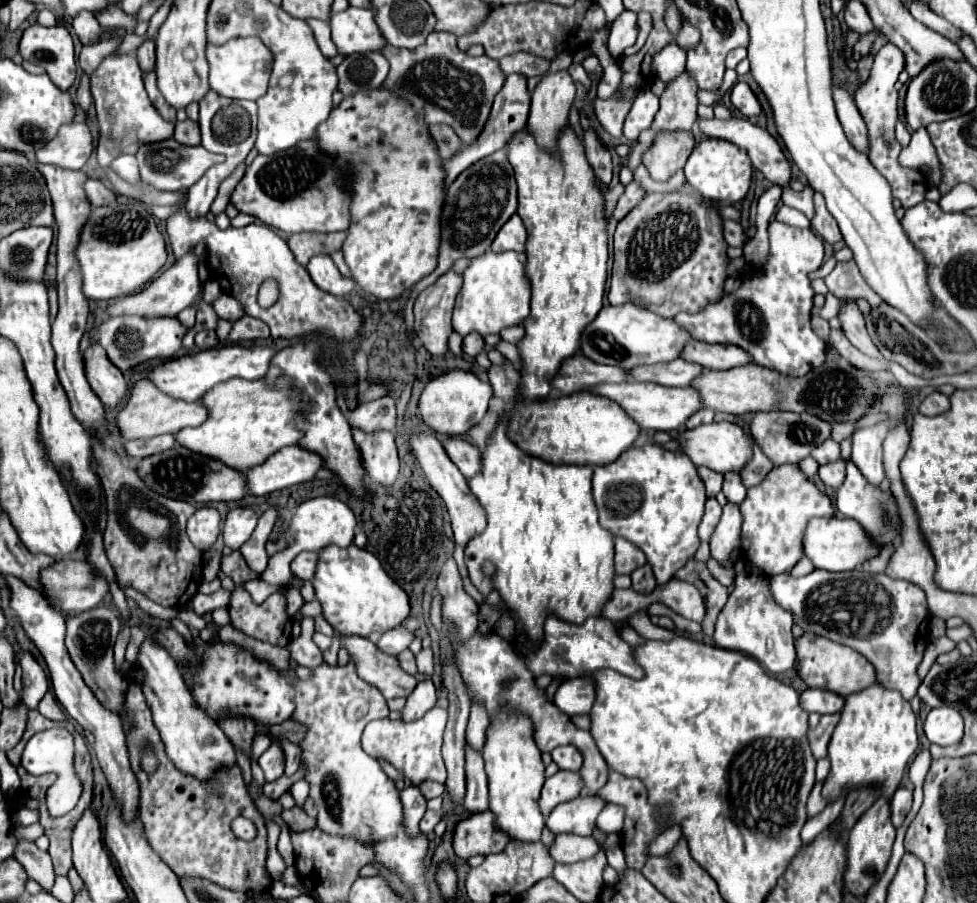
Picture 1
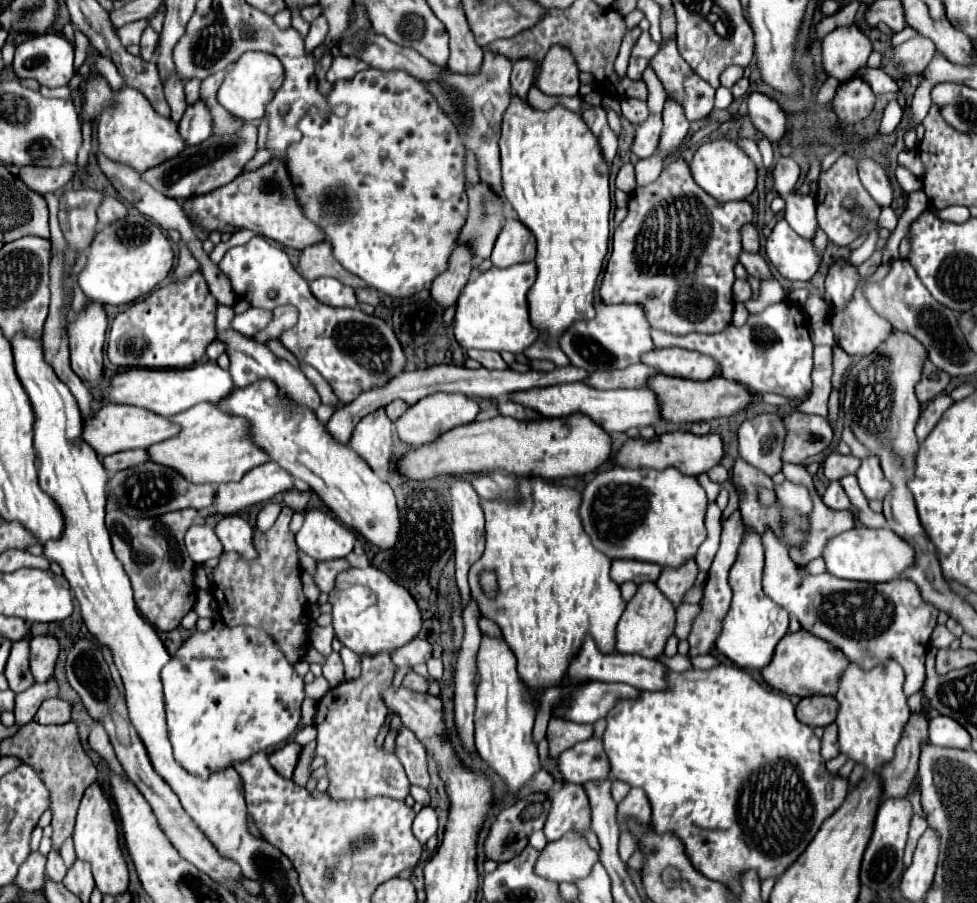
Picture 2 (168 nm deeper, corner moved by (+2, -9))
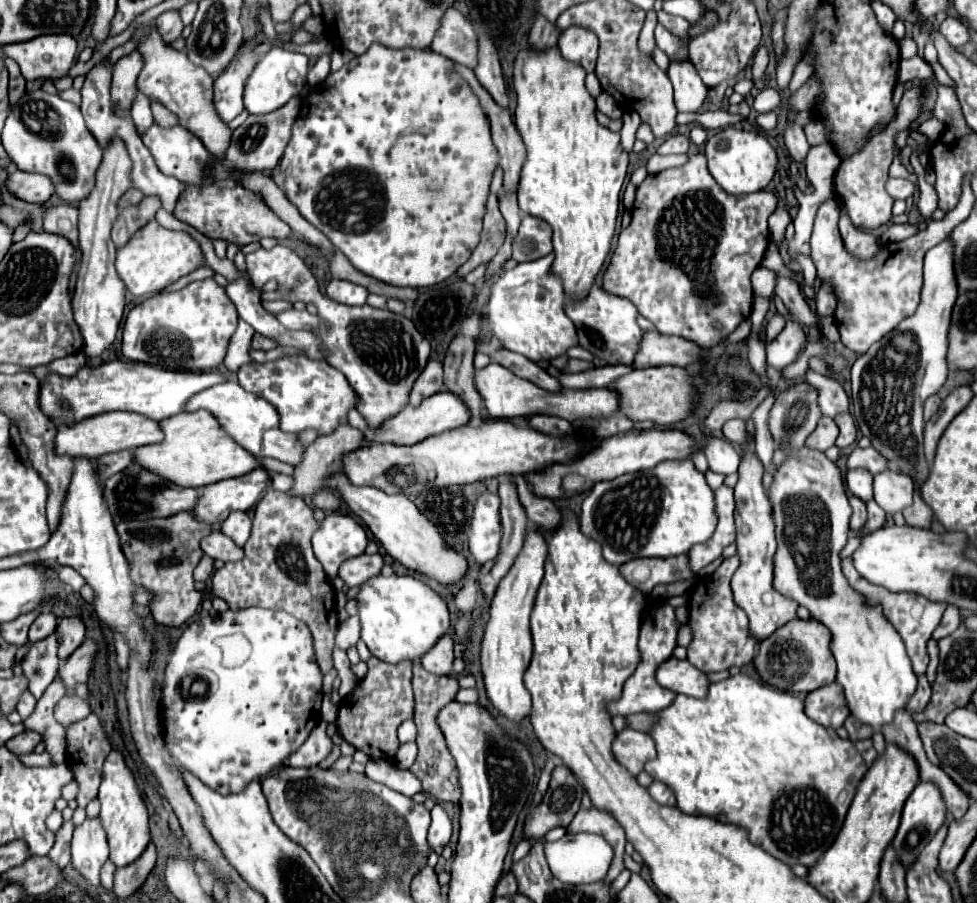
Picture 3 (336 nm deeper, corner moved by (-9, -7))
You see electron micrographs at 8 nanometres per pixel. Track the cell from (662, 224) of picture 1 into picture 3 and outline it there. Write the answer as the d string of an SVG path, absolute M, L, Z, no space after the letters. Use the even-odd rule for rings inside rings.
M694 153L690 155L688 163L680 165L680 167L672 167L672 169L664 169L656 175L648 175L644 179L644 183L638 187L636 191L636 203L634 203L634 209L632 209L632 223L620 231L618 235L618 245L616 245L616 251L610 259L610 265L604 273L604 291L612 293L612 295L618 295L618 297L624 297L628 301L632 301L640 315L644 315L646 319L650 319L656 329L662 333L662 335L678 335L678 337L684 337L688 341L696 341L702 349L712 349L720 343L726 341L726 337L744 321L750 317L750 309L752 309L752 287L750 287L750 275L752 271L760 265L762 261L762 255L768 247L768 217L774 213L776 209L776 195L770 193L770 191L758 191L758 193L752 193L752 195L726 195L724 189L714 181L714 177L708 173L706 169L706 157L702 153ZM714 321L720 321L722 323L722 329L714 329L712 323Z

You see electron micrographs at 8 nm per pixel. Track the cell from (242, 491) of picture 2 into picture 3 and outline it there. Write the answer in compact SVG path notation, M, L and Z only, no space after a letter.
M256 467L252 473L246 473L236 479L224 479L202 489L202 501L198 501L198 509L194 515L200 521L214 525L222 523L232 511L248 511L252 509L262 493L268 489L268 481L272 473L264 467Z

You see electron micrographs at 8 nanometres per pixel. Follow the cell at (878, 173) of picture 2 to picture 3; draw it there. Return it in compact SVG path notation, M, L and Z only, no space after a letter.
M888 177L886 181L886 191L892 199L908 199L914 193L914 185L908 179L894 179Z

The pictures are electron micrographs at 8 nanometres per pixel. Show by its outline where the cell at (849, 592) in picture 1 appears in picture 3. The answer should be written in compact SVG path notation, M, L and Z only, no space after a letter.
M842 559L842 573L844 577L848 579L848 583L852 585L854 591L858 591L864 601L870 605L870 607L876 607L880 605L882 611L884 611L884 617L894 625L894 629L900 633L900 637L904 639L906 647L908 647L908 653L910 653L910 659L914 663L914 673L916 677L922 677L926 675L926 667L928 667L928 651L926 651L926 643L930 641L932 637L932 631L940 625L942 621L942 613L944 609L948 607L948 603L944 601L928 601L926 597L918 595L918 593L894 593L894 591L888 591L884 587L878 587L878 585L872 585L870 581L862 579L862 575L858 575L858 571L854 569L852 561L850 559Z

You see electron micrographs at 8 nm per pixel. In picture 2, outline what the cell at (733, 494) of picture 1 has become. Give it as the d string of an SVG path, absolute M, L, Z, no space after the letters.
M721 463L715 465L715 467L711 467L711 471L707 471L707 475L715 483L727 483L729 481L729 471Z

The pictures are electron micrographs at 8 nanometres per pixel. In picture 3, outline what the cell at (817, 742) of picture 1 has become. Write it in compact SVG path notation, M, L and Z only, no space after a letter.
M852 715L846 719L844 727L846 727L846 731L848 731L848 739L850 739L852 743L856 743L856 741L860 741L860 739L868 739L868 737L872 737L870 729L866 729L864 725L858 725L858 721L854 721Z

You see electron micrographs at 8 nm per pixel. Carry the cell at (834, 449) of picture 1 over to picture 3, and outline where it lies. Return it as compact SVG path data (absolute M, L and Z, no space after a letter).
M856 447L848 457L848 469L858 469L858 467L868 469L874 475L886 469L886 459L874 447L868 447L868 449Z

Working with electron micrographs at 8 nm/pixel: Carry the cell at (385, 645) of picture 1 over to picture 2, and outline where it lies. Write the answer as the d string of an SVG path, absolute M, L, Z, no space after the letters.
M413 639L411 643L407 643L405 647L401 649L395 649L391 653L391 659L397 667L415 667L419 663L425 663L431 659L431 653L433 653L433 647L431 643L427 643L425 639Z

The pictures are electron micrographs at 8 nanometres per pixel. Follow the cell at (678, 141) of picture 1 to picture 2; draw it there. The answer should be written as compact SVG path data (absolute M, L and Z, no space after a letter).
M669 97L663 107L663 135L661 135L659 151L673 153L673 149L677 149L685 139L687 129L689 129L689 121L685 117L683 107Z

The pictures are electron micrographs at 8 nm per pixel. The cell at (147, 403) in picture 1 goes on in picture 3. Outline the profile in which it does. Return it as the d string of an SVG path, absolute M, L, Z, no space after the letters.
M118 411L118 413L100 413L88 419L82 419L78 425L72 425L66 429L66 425L58 427L58 455L68 455L68 457L100 457L106 453L114 451L124 451L124 449L138 449L142 445L152 445L160 443L164 439L162 427L158 421L138 415L138 413L128 413L128 411Z

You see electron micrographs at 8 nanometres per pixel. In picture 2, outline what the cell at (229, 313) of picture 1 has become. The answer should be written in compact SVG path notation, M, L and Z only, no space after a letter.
M249 309L245 313L239 313L235 315L233 319L233 329L247 335L247 337L253 337L259 329L267 327L267 323L273 319L273 311L265 311L265 309Z

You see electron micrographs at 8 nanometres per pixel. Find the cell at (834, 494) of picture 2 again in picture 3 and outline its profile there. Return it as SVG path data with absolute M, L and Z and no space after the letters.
M850 495L850 507L852 507L852 517L850 517L850 529L860 529L866 521L866 505L862 499Z

